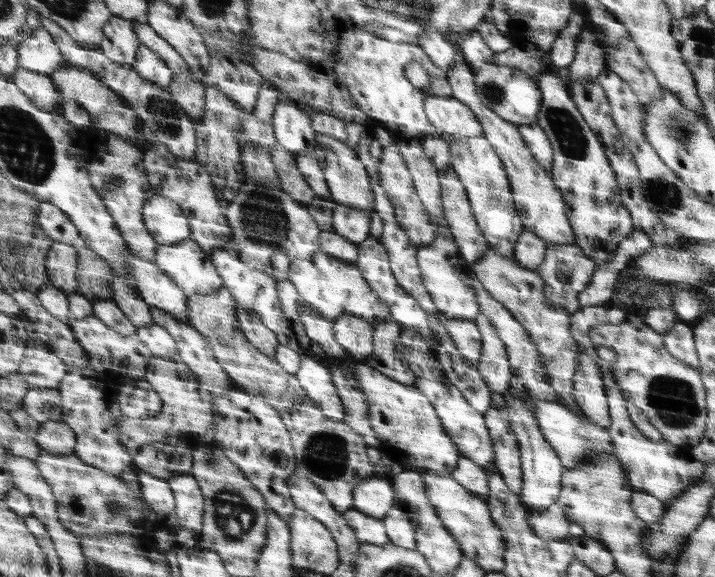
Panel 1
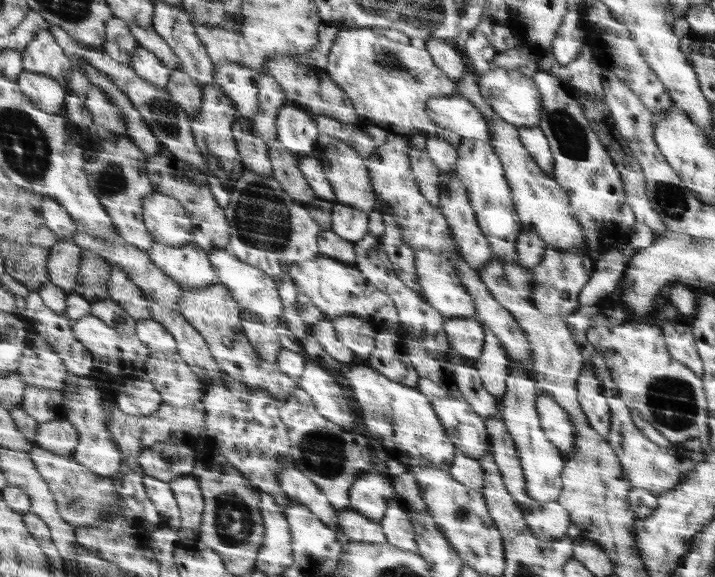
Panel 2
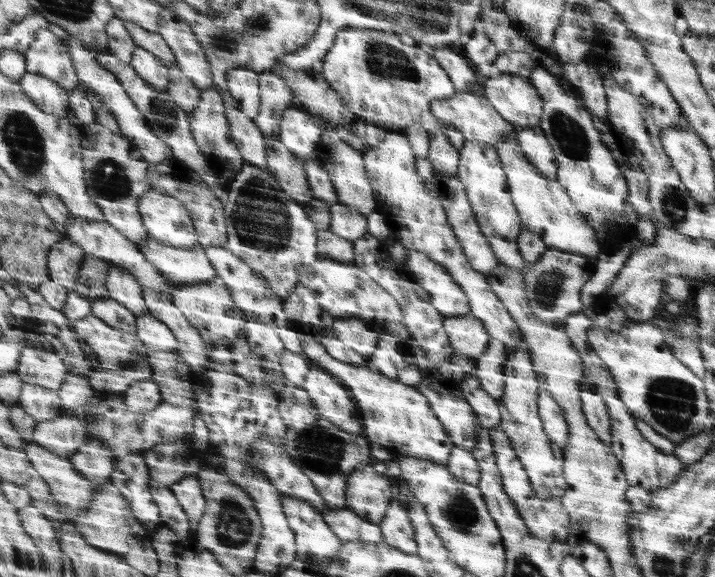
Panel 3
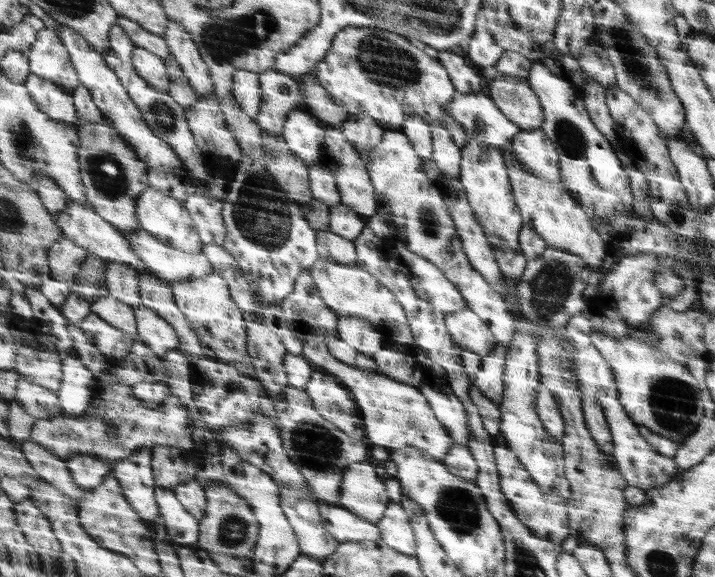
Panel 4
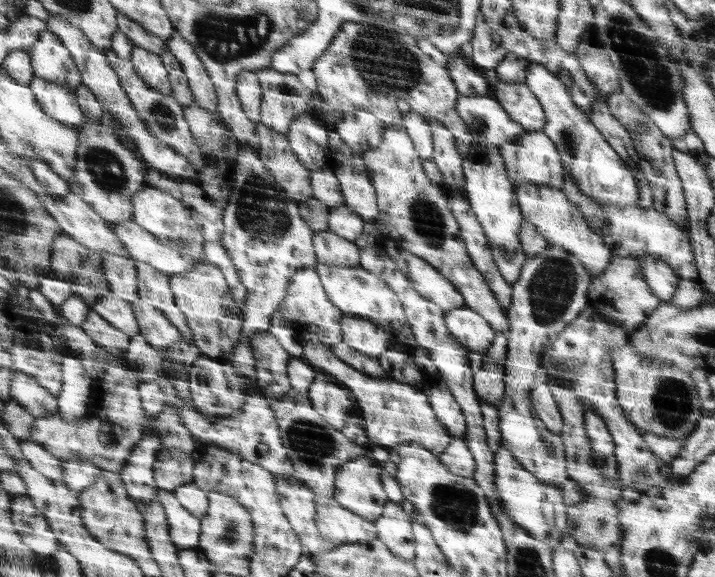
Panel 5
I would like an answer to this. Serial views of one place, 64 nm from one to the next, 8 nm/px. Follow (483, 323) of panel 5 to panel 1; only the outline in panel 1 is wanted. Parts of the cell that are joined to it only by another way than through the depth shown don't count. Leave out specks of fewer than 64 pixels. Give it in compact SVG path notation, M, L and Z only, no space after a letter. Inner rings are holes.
M448 319L446 321L448 336L471 367L478 366L482 354L483 341L479 325L473 320Z

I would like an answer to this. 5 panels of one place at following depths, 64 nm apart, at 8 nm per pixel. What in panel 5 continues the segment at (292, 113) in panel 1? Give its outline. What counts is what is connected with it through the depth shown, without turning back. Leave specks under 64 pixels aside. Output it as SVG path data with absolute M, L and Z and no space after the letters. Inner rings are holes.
M310 113L302 114L290 124L288 132L285 134L292 145L292 150L296 157L310 170L325 168L325 161L328 152L328 127L321 125L314 120Z

